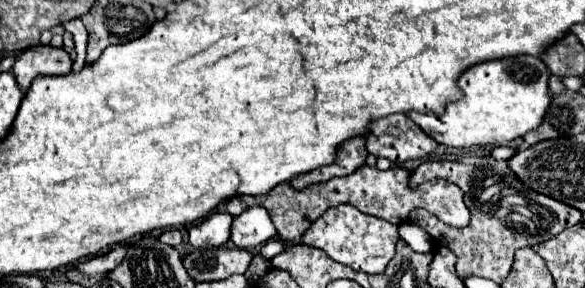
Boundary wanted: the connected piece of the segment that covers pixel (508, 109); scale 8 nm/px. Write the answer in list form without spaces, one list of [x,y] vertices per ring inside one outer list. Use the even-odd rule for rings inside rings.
[[[511,56],[505,60],[487,60],[485,64],[475,64],[467,68],[457,86],[463,92],[463,98],[457,102],[445,104],[441,116],[407,112],[407,116],[435,142],[455,148],[469,146],[487,146],[511,142],[521,138],[529,130],[535,130],[543,120],[551,96],[549,96],[549,72],[539,56]]]

